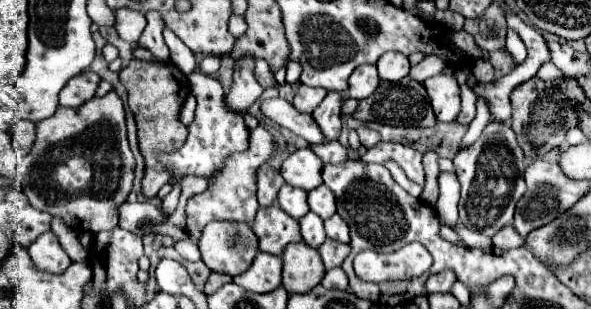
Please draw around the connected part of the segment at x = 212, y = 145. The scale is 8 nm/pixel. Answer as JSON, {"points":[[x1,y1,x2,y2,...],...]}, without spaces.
{"points":[[192,72,188,76,190,82,190,90,192,96,196,98,198,106,196,106,196,118,194,122,188,126,188,140,184,142,184,146,176,152,158,152,156,160,160,164,164,164,164,168,176,178,176,176,204,176,208,180,212,180,226,164,226,160,236,154,236,152,244,152,248,150,248,128,244,124,242,114,230,110,228,106,224,106,224,92,222,86,216,78,212,76,204,76,202,72]]}

